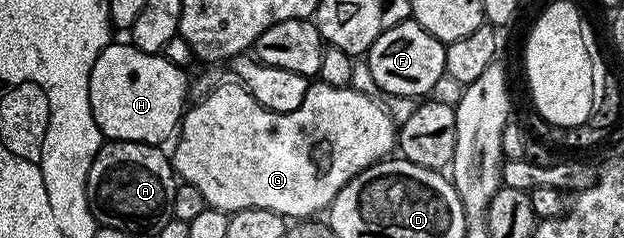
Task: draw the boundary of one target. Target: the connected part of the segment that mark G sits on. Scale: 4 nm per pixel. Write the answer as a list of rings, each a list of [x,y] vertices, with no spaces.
[[[221,81],[219,85],[213,87],[207,95],[196,102],[197,106],[189,105],[185,109],[184,117],[181,118],[178,127],[178,137],[175,139],[175,142],[177,141],[176,147],[170,150],[170,161],[172,169],[176,171],[177,179],[181,183],[198,188],[198,192],[202,192],[205,203],[211,209],[222,210],[225,214],[231,216],[239,212],[239,210],[262,208],[270,212],[278,212],[285,220],[308,220],[313,216],[319,215],[316,214],[319,210],[321,212],[327,211],[331,207],[333,200],[338,196],[341,188],[354,176],[358,176],[358,172],[370,168],[375,162],[384,161],[397,149],[397,123],[395,121],[392,123],[391,116],[370,95],[363,94],[362,91],[356,90],[357,88],[316,84],[309,89],[306,100],[302,100],[302,108],[294,108],[294,112],[279,114],[278,112],[270,112],[262,104],[258,104],[258,100],[254,100],[254,96],[250,96],[250,92],[245,90],[239,81],[231,81]]]

